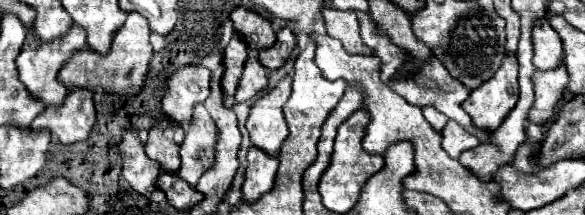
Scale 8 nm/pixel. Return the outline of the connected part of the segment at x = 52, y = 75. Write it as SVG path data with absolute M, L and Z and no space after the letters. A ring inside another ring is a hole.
M72 26L72 32L68 32L68 36L64 36L64 40L56 40L56 44L40 44L34 40L32 36L32 28L26 30L26 42L24 48L20 52L20 56L16 58L18 64L18 74L20 74L20 82L26 86L26 90L30 92L32 98L36 98L38 102L42 102L46 108L50 106L60 106L66 100L68 88L64 88L58 82L58 72L66 66L66 62L70 60L70 56L78 50L86 48L86 40L84 40L84 32L80 32L80 28Z

